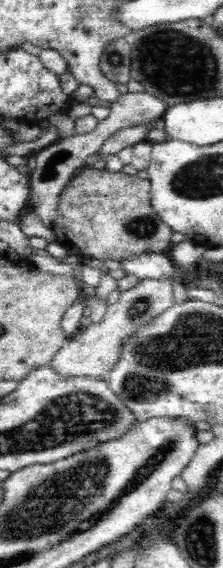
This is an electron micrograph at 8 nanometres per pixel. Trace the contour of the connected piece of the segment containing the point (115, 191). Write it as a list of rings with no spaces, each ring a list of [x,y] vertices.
[[[85,166],[69,181],[69,184],[61,191],[59,199],[57,201],[56,219],[51,225],[52,233],[55,239],[69,251],[69,253],[75,256],[84,258],[100,259],[102,261],[106,259],[112,259],[113,261],[121,261],[127,258],[140,256],[143,254],[163,254],[169,255],[173,249],[175,242],[171,240],[173,230],[155,213],[153,206],[150,205],[150,182],[145,179],[140,179],[138,176],[131,176],[124,172],[110,172],[106,169],[98,170],[94,167]]]

